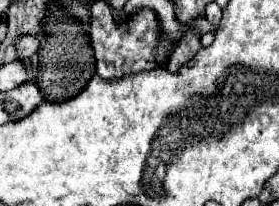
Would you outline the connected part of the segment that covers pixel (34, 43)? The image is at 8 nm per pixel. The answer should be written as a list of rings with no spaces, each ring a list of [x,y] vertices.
[[[23,35],[21,39],[19,39],[19,43],[17,43],[17,55],[19,55],[19,59],[27,59],[27,57],[31,57],[33,53],[37,53],[37,49],[39,49],[39,37],[37,35]]]

